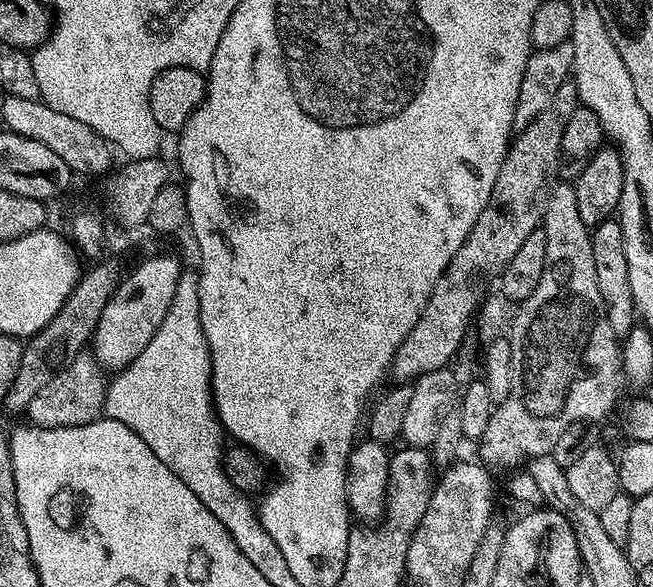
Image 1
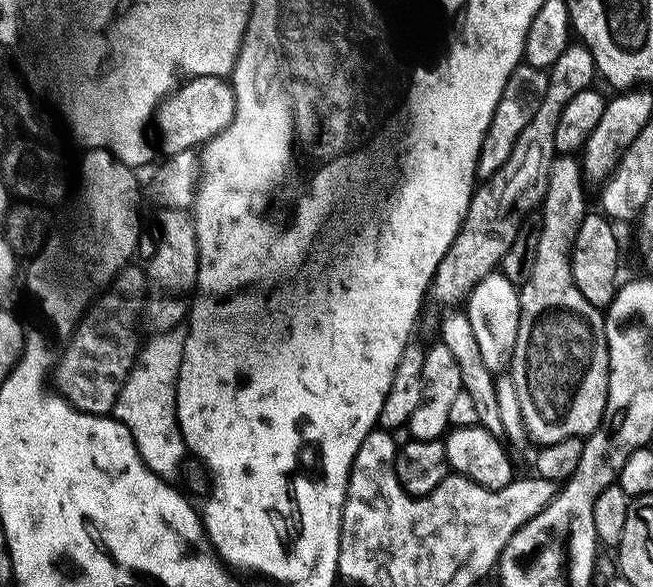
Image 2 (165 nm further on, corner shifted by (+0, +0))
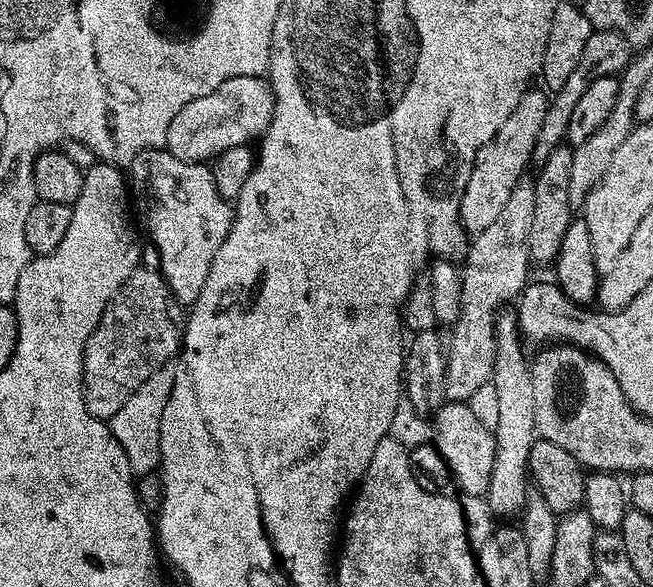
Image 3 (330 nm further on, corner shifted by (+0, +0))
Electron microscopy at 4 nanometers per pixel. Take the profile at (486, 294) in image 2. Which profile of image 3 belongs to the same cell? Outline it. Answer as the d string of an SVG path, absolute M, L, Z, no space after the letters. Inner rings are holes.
M499 315L496 322L495 366L491 383L497 391L499 412L495 427L494 467L490 474L490 486L486 503L495 517L516 515L523 509L530 486L527 475L530 446L537 439L534 403L534 386L528 360L524 358L524 346L517 319L512 315Z

